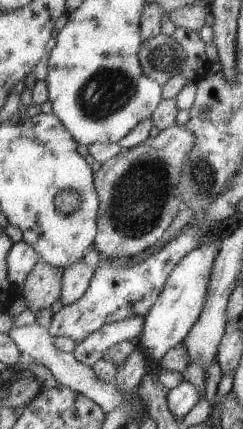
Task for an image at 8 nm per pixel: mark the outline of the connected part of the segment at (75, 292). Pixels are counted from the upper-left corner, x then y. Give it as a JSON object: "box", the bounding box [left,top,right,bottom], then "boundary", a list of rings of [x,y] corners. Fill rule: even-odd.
{"box":[60,261,95,305],"boundary":[[[81,261],[64,272],[60,296],[63,305],[75,304],[87,294],[95,271],[89,264]]]}

